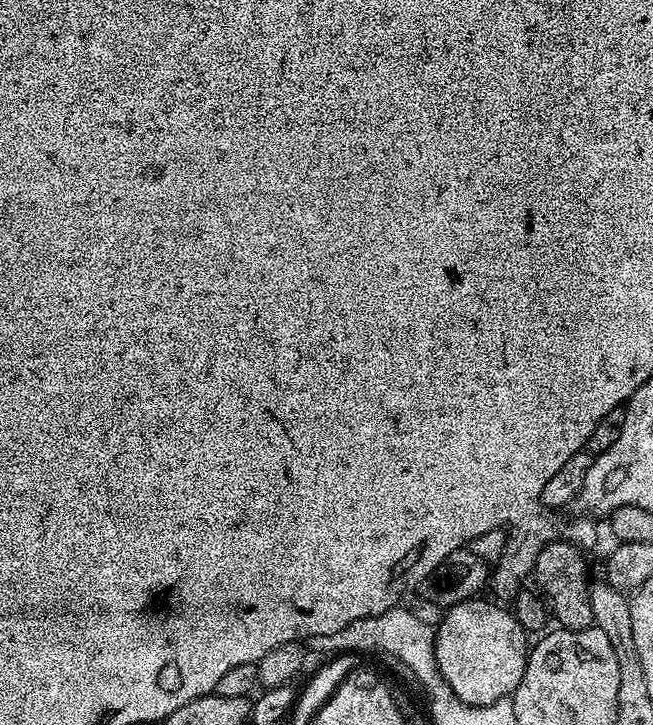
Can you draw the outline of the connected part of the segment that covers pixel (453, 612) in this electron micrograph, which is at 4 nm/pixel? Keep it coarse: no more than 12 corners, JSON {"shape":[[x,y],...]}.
{"shape":[[503,603],[453,604],[435,625],[440,677],[499,705],[522,682],[529,633]]}

